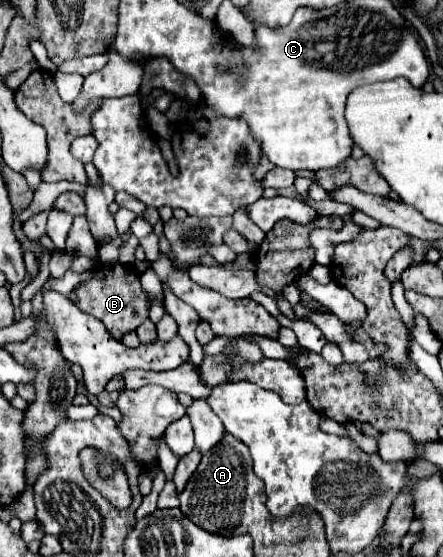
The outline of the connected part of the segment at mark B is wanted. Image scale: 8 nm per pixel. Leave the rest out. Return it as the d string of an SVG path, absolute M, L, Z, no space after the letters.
M120 264L120 272L112 270L112 268L98 268L94 270L94 276L86 282L80 282L76 286L78 296L76 304L82 312L92 314L94 318L98 318L106 330L120 340L126 332L132 332L138 328L138 324L142 324L144 318L148 318L148 298L144 296L142 288L140 288L140 278L136 274L136 270L126 268Z

